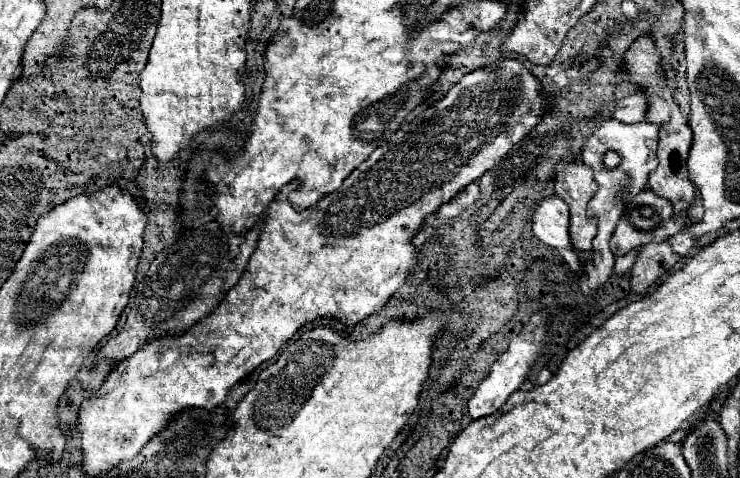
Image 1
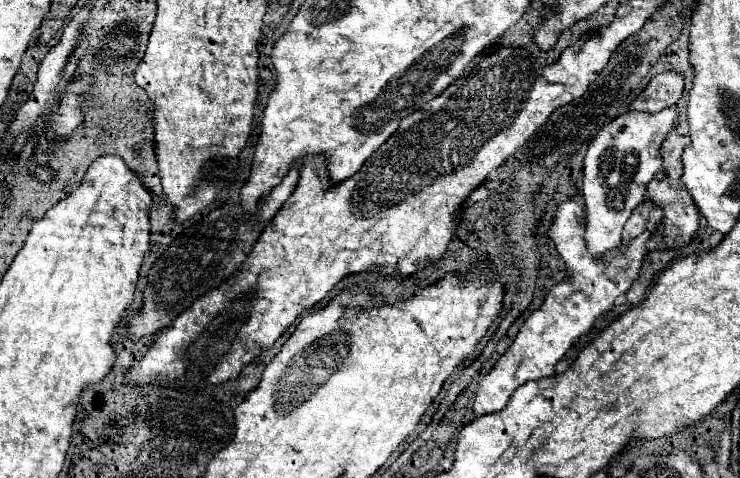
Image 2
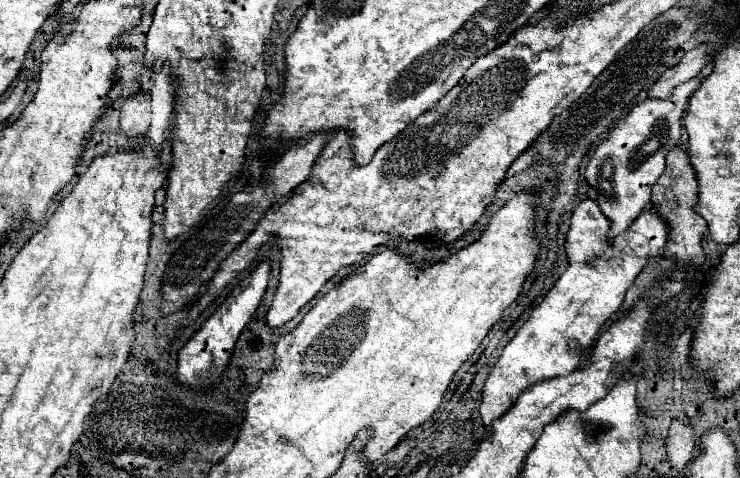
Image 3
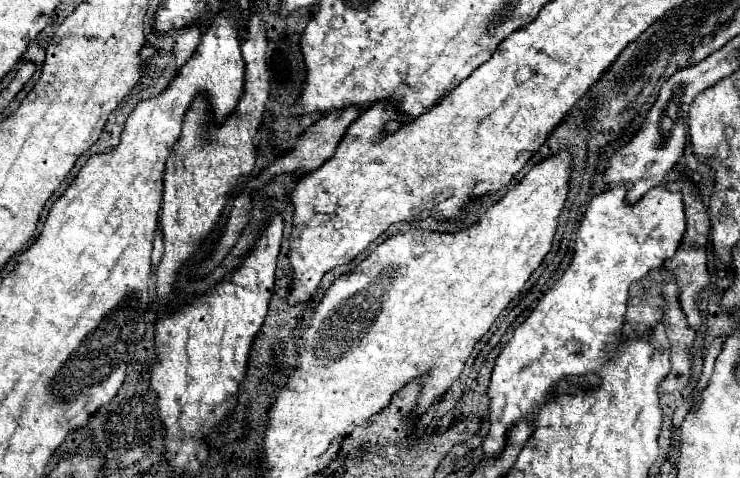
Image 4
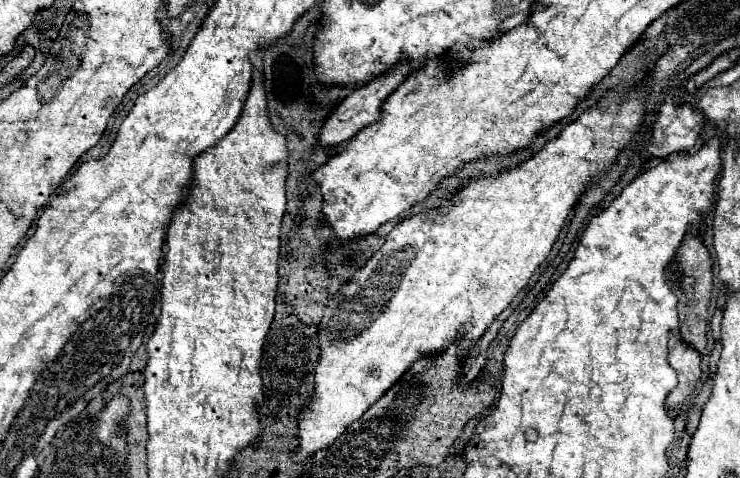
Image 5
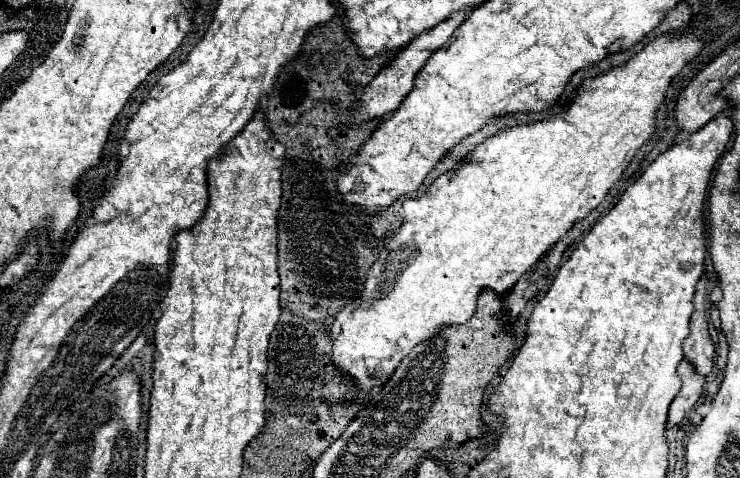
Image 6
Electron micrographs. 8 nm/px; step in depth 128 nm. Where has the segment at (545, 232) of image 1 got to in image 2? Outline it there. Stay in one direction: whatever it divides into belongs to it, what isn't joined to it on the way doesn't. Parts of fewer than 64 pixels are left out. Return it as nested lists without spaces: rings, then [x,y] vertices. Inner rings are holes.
[[[576,200],[562,202],[558,206],[554,224],[548,230],[548,236],[554,240],[556,250],[560,252],[560,256],[568,266],[568,278],[556,284],[548,292],[544,304],[532,316],[528,316],[516,340],[498,358],[488,376],[484,376],[474,398],[476,414],[498,412],[506,406],[506,402],[520,384],[528,380],[554,376],[558,360],[562,360],[572,350],[572,346],[580,340],[580,336],[594,330],[596,322],[606,312],[612,310],[614,300],[620,294],[626,294],[632,282],[638,278],[640,266],[648,254],[646,244],[652,238],[650,232],[642,232],[638,238],[632,238],[628,244],[620,244],[620,248],[614,248],[602,254],[600,258],[594,258],[588,252],[584,232],[586,232],[586,208]]]

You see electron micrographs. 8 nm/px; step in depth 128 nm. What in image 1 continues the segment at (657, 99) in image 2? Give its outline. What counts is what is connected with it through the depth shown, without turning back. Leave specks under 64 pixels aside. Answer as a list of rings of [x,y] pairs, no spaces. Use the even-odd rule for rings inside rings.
[[[642,90],[634,92],[628,98],[622,98],[614,110],[614,118],[626,124],[646,120],[646,114],[648,114],[648,94],[644,94]]]

